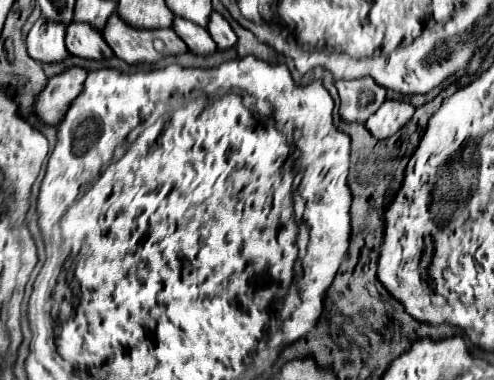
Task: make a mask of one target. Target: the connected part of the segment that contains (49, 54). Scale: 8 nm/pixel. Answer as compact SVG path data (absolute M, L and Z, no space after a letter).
M39 18L27 36L27 52L37 62L59 62L67 56L67 48L65 48L63 38L65 38L65 24L53 22L47 18Z

